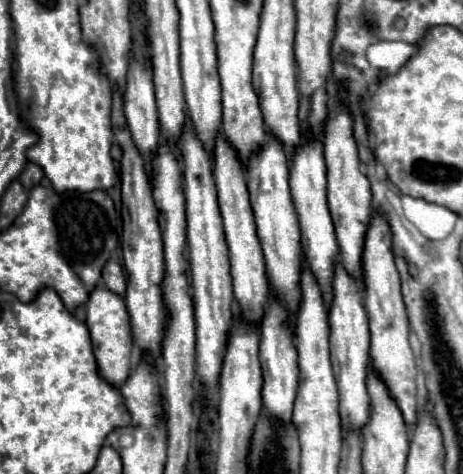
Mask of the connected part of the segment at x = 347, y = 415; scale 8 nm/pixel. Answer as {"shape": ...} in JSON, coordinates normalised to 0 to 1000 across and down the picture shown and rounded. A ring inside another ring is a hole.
{"shape":[[[728,553],[719,586],[719,641],[711,650],[715,684],[715,768],[724,806],[732,819],[732,873],[737,903],[780,907],[797,890],[801,852],[793,831],[793,785],[797,785],[797,684],[784,650],[784,629],[775,620],[775,595],[767,595],[745,565]]]}

